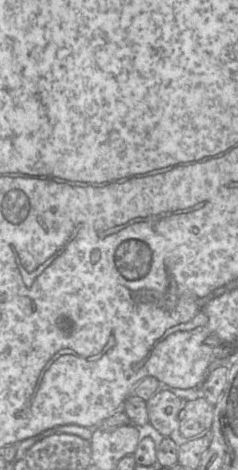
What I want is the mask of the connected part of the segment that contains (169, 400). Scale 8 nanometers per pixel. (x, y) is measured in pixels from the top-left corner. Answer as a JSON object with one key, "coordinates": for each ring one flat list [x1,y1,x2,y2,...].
{"coordinates":[[162,387,147,402,149,423,163,437,178,439,179,412,184,402,169,387]]}

